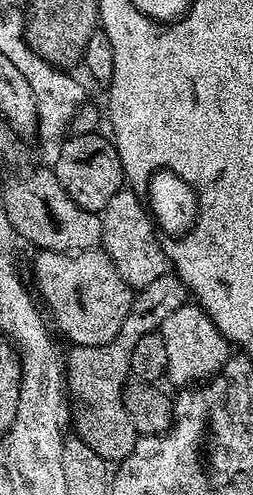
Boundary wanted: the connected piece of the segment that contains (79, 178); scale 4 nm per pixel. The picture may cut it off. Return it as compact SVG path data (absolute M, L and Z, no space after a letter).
M79 133L76 137L70 137L58 146L59 154L53 164L55 178L81 208L90 213L99 213L125 185L119 152L106 136L103 138L99 133Z

